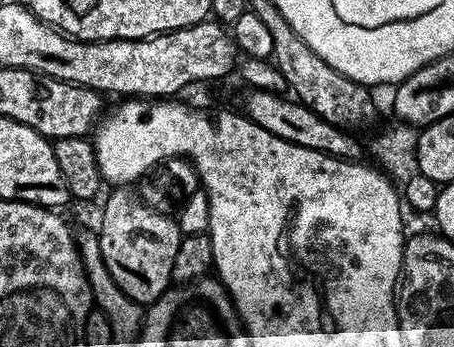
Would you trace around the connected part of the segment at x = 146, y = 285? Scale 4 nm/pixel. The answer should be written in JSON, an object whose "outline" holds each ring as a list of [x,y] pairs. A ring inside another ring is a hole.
{"outline":[[[126,187],[113,190],[114,194],[102,209],[102,226],[97,226],[96,232],[108,275],[112,275],[124,295],[143,307],[149,307],[171,288],[176,250],[184,235],[173,216],[143,203],[137,192],[130,191]]]}

